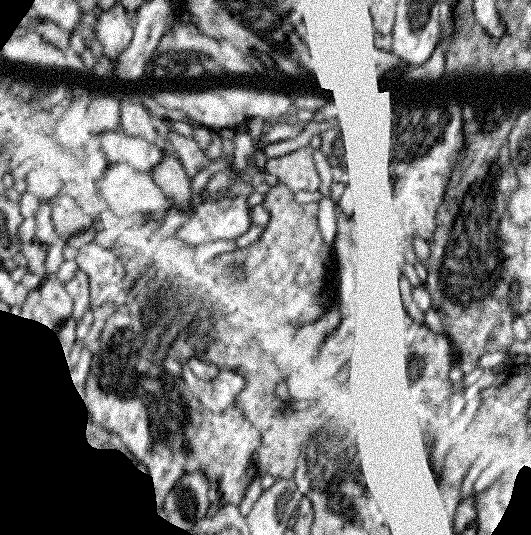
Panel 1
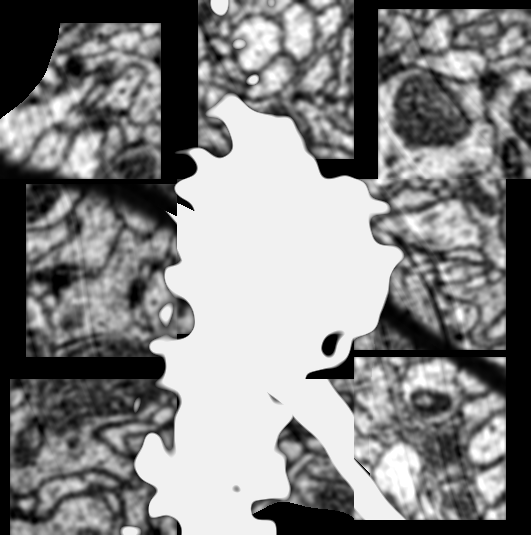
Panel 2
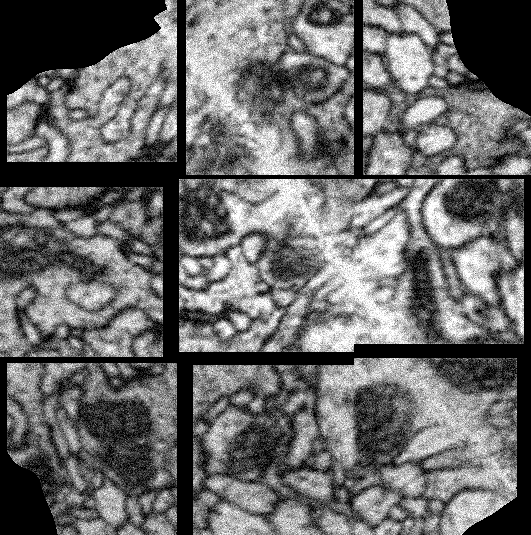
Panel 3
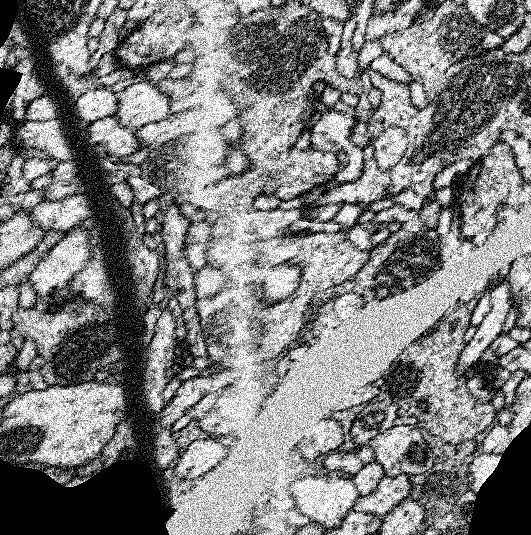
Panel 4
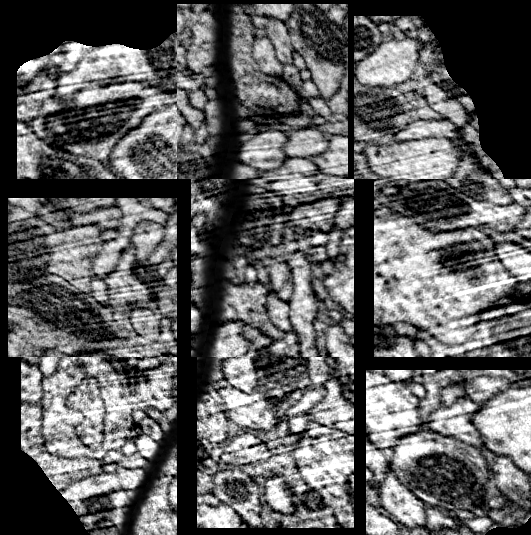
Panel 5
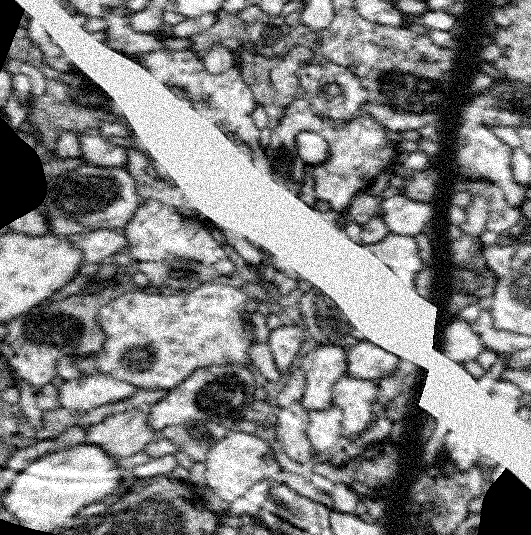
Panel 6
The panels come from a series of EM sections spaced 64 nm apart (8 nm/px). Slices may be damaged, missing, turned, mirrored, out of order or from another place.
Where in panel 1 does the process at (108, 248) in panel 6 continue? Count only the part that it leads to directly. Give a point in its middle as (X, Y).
(382, 4)

